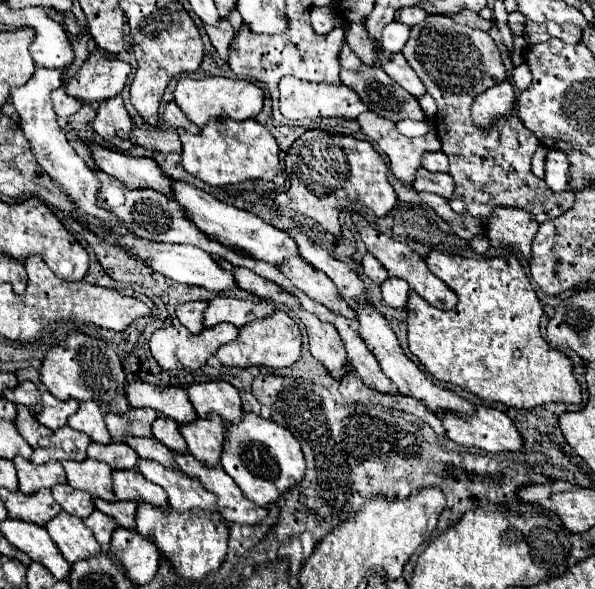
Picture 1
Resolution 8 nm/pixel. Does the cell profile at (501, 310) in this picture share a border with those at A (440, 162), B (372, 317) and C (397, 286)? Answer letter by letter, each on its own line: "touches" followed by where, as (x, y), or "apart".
A: apart
B: touches (435, 379)
C: touches (407, 299)

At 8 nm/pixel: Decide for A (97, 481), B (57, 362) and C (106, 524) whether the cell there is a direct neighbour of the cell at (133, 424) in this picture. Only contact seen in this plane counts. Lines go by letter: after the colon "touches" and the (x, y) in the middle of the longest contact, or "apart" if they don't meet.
A: apart
B: touches (116, 412)
C: apart

